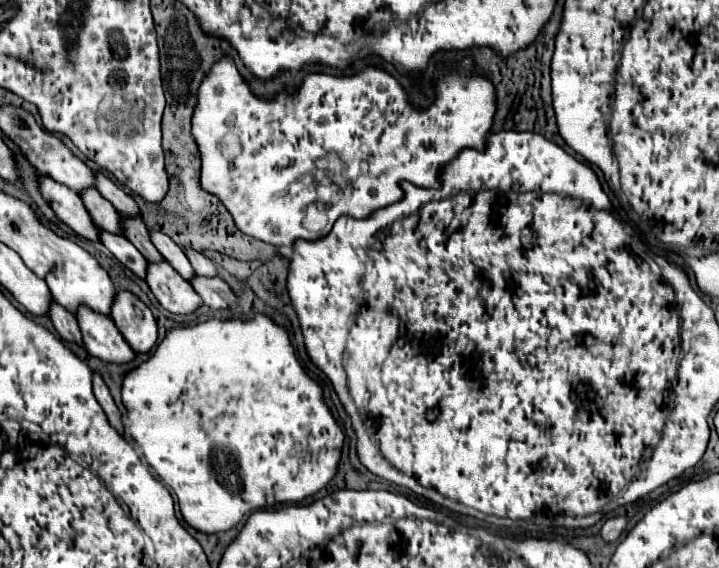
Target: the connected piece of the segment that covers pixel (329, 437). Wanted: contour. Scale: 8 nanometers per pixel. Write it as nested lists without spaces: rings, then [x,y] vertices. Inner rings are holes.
[[[253,313],[251,317],[239,315],[239,317],[229,317],[229,319],[209,319],[207,323],[169,329],[149,359],[125,373],[123,385],[121,385],[121,401],[127,409],[129,431],[141,449],[142,462],[146,463],[152,472],[163,481],[165,487],[169,487],[177,495],[179,509],[181,509],[185,523],[189,523],[193,529],[201,533],[225,533],[233,529],[247,513],[261,511],[277,503],[303,501],[305,497],[315,495],[321,489],[325,489],[339,473],[345,433],[335,421],[331,409],[327,407],[323,399],[323,387],[315,379],[311,379],[307,371],[303,369],[303,365],[299,363],[293,343],[289,339],[289,331],[283,325],[277,325],[265,313]]]

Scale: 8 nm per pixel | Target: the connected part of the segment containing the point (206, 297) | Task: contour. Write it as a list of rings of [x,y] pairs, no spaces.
[[[195,275],[189,279],[189,283],[197,291],[197,295],[203,299],[203,303],[213,309],[227,309],[227,307],[231,307],[233,299],[235,299],[231,287],[221,277]]]

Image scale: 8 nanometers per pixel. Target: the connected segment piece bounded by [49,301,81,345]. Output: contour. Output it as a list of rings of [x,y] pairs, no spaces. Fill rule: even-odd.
[[[51,301],[49,319],[53,321],[57,333],[59,333],[65,341],[75,341],[75,343],[81,345],[79,325],[77,325],[77,319],[73,317],[73,313],[69,313],[69,311],[67,311],[63,305],[59,305],[57,301]]]

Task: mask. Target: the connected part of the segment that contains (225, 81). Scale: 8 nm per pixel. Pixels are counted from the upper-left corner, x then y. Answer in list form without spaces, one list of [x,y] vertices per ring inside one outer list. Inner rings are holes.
[[[223,57],[203,77],[197,89],[197,109],[193,109],[191,133],[201,153],[201,187],[217,195],[241,233],[279,249],[293,249],[297,239],[317,239],[317,233],[301,225],[311,203],[317,203],[315,207],[327,213],[329,227],[333,227],[343,215],[365,219],[373,211],[401,201],[401,181],[437,189],[441,187],[441,169],[453,161],[461,149],[485,151],[497,97],[493,97],[493,83],[483,71],[477,71],[473,57],[461,59],[453,71],[439,67],[433,85],[435,101],[419,109],[409,103],[407,91],[393,75],[377,65],[367,65],[353,75],[307,73],[297,91],[281,91],[265,99],[251,91],[249,83],[239,75],[235,61]],[[329,155],[337,155],[349,169],[343,175],[317,169],[315,163]]]

